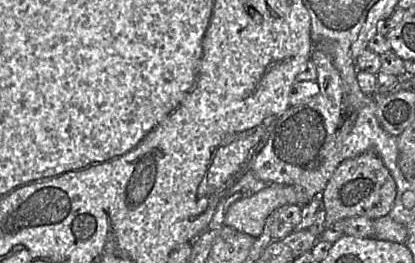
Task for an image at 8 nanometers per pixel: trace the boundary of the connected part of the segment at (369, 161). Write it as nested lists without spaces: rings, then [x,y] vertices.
[[[372,150],[365,151],[357,157],[340,162],[320,195],[321,208],[325,210],[325,229],[345,218],[368,217],[375,220],[389,215],[396,197],[396,183],[385,167],[381,158]]]

